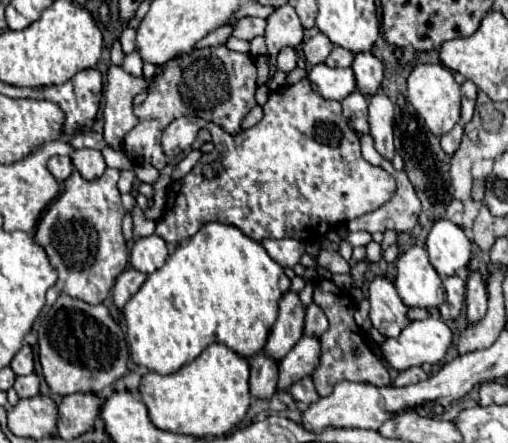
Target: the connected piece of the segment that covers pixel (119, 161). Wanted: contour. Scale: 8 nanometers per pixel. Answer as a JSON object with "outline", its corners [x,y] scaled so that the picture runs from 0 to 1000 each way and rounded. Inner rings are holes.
{"outline":[[[209,332],[209,336],[201,336],[201,350],[205,350],[205,359],[209,359],[209,372],[220,377],[220,381],[232,381],[232,386],[264,381],[260,363],[256,363],[240,341],[224,341],[220,332]]]}

